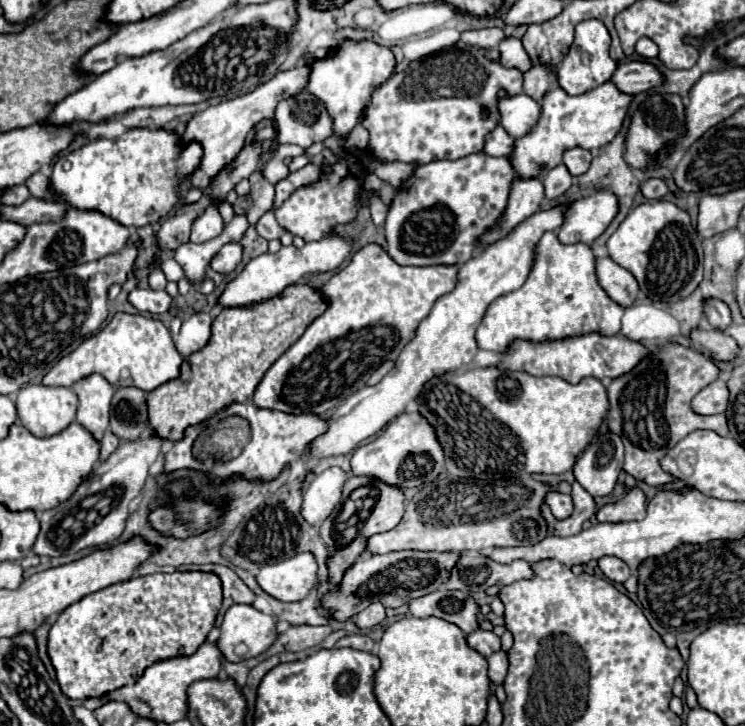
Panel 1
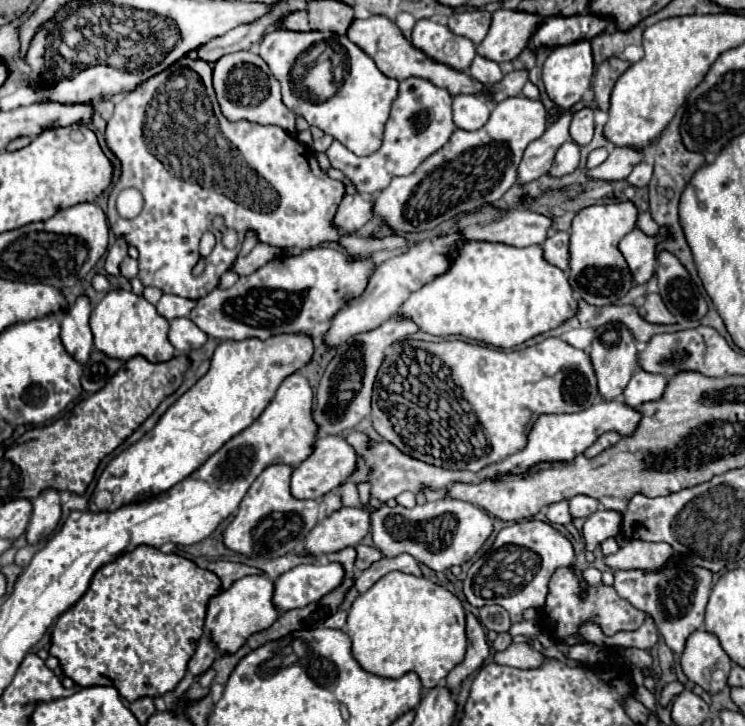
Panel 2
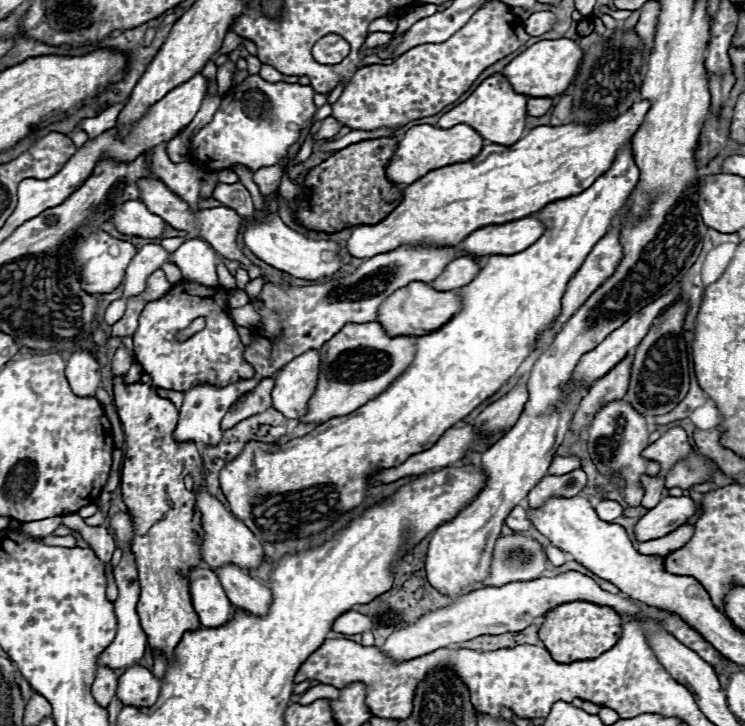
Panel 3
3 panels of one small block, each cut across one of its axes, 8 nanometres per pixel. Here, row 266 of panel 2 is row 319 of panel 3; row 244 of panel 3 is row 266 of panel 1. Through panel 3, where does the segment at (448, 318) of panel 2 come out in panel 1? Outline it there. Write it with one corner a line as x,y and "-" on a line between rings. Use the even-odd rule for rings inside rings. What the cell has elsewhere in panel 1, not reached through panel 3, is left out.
546,232
534,248
534,264
532,264
532,270
530,270
530,276
526,278
526,282
518,290
514,290
506,296
500,296
498,300
494,300
490,304
484,320
480,322
480,326
476,330
478,348
506,352
508,344
512,344
514,340
548,342
548,340
562,340
562,338
570,338
570,336
582,336
582,334
590,334
590,332
614,336
620,330
620,318
622,318
624,308
618,306
614,300
610,300
610,296
600,288
596,270
594,270
594,260
596,258
588,244
578,242
578,244
564,246
558,242
554,232

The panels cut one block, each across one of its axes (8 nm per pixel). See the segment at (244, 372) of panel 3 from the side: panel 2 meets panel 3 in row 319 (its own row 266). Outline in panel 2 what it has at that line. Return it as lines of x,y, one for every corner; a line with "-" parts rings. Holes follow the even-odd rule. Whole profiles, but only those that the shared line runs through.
183,57
170,66
170,80
166,86
162,76
152,76
146,84
134,88
134,92
124,92
116,98
116,108
106,126
106,142
110,150
122,162
122,174
116,182
116,188
108,200
108,222
114,226
116,236
126,236
126,244
136,246
140,252
140,272
138,278
144,286
156,286
166,294
178,294
184,298
198,300
206,296
210,290
218,286
218,278
230,270
232,262
238,256
240,248
226,250
220,242
220,232
212,226
212,220
220,216
224,226
234,228
240,236
240,242
246,238
246,232
256,232
258,240
278,246
290,248
298,246
302,250
316,248
322,242
340,242
344,244
344,236
332,226
332,216
346,196
346,186
342,180
330,178
318,166
316,152
306,148
298,138
292,138
286,130
278,126
260,126
248,120
230,122
218,108
218,101
212,84
212,68
205,61
189,60
-
186,67
195,71
186,72
-
202,83
206,92
202,92
-
158,90
158,92
156,92
-
254,174
254,176
252,176
-
124,188
138,188
144,196
142,212
132,218
120,218
116,212
116,196
-
204,232
212,232
216,236
214,250
206,256
206,268
200,276
194,276
192,270
200,260
198,244

